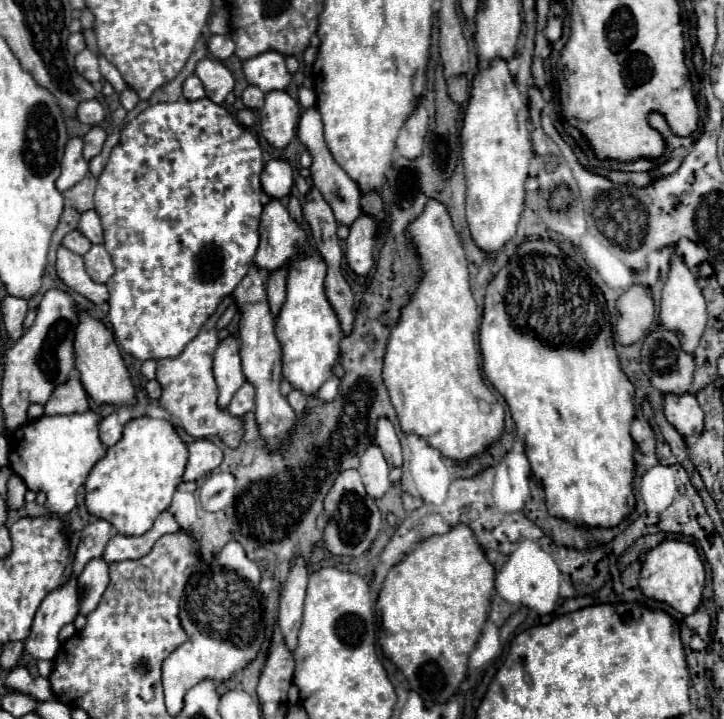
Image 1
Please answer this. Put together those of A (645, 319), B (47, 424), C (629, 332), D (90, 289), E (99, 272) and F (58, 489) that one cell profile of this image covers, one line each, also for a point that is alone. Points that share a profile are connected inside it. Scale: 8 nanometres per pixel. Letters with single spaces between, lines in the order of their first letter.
A C
B F
D
E

